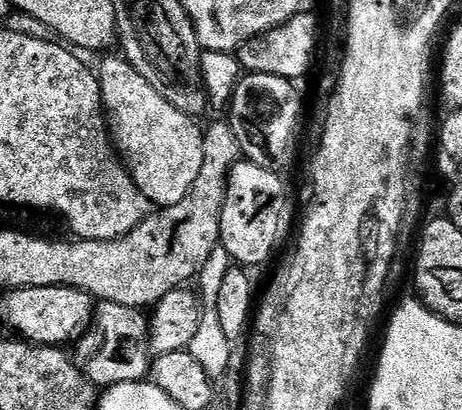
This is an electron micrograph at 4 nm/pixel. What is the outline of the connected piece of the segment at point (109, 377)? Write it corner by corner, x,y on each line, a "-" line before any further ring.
99,302
95,308
95,317
91,320
91,326
82,334
82,337
74,343
73,361
78,366
83,377
88,379
96,388
106,388
125,384
126,382
142,382
149,374
149,322
142,318
139,310
130,310
121,304
112,302

